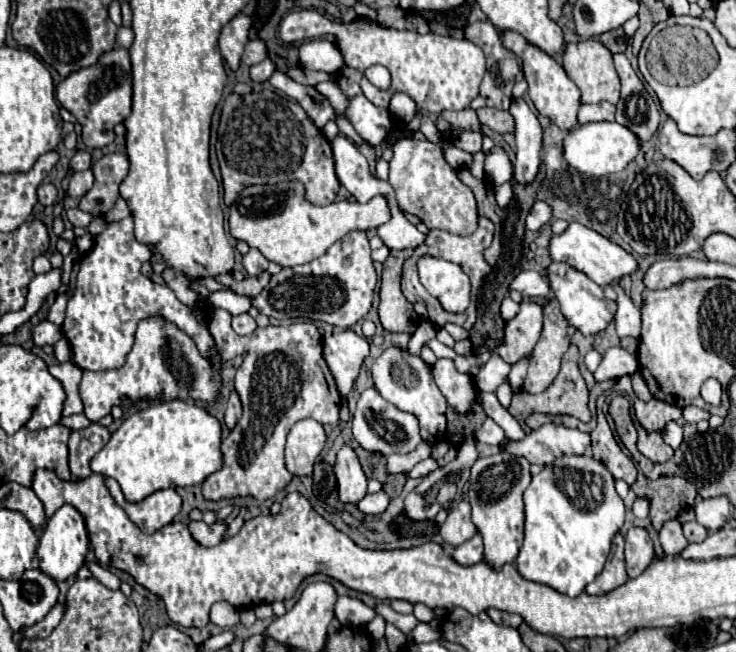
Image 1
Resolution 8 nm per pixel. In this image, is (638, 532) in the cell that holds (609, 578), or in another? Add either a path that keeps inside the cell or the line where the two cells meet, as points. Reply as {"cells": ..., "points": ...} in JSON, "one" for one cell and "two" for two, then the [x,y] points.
{"cells":"two","points":[[624,535],[625,566],[629,578]]}

